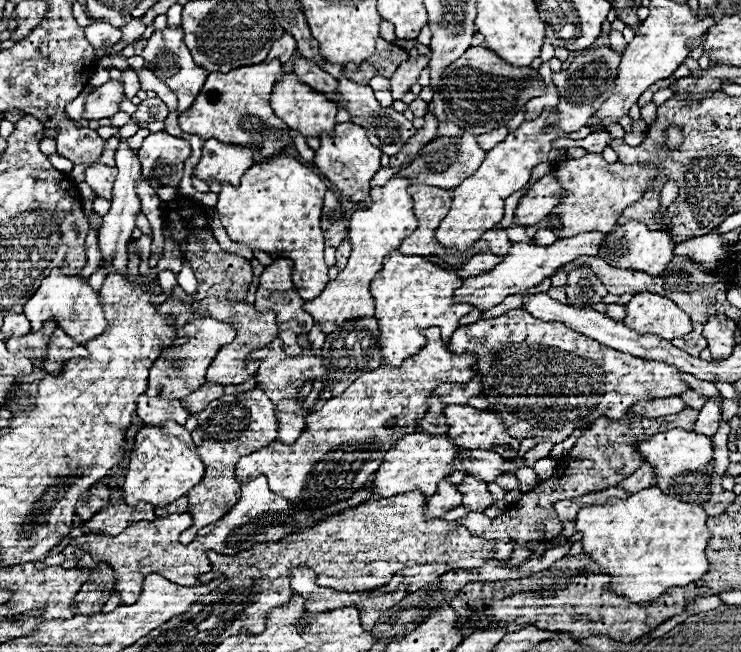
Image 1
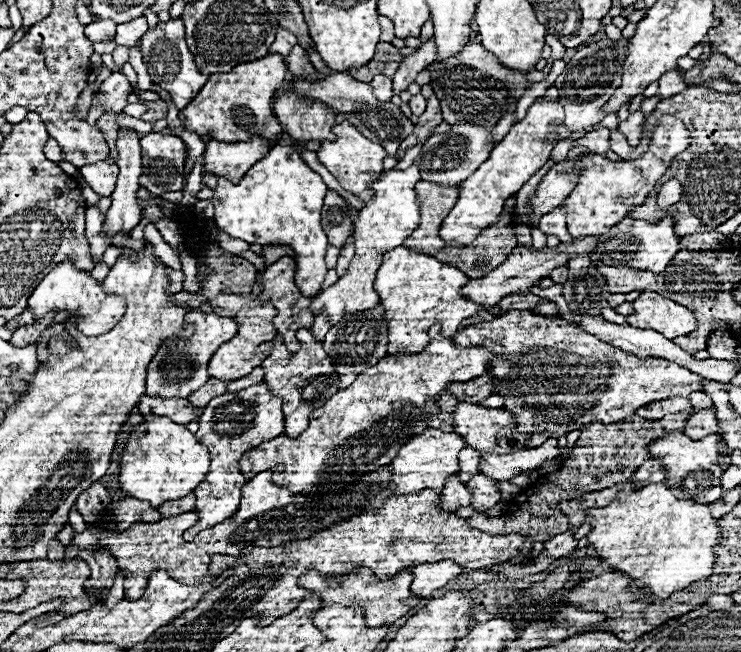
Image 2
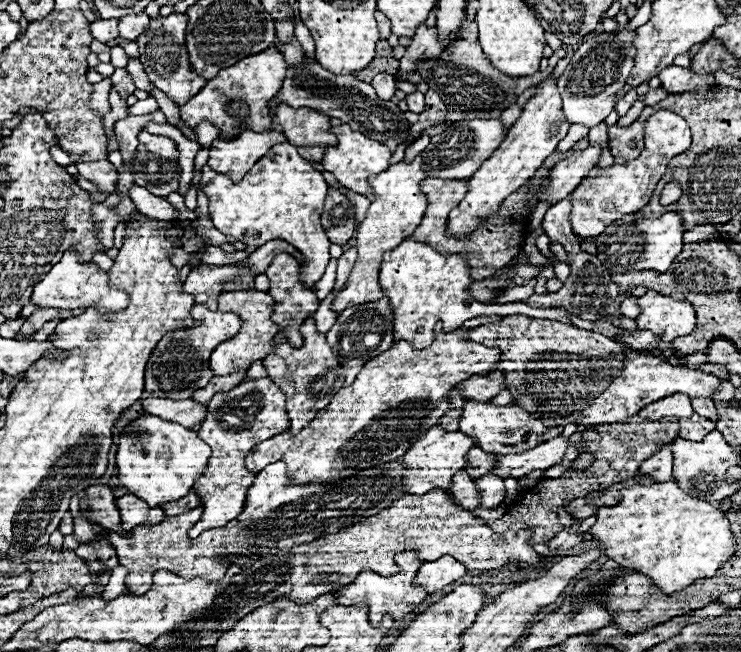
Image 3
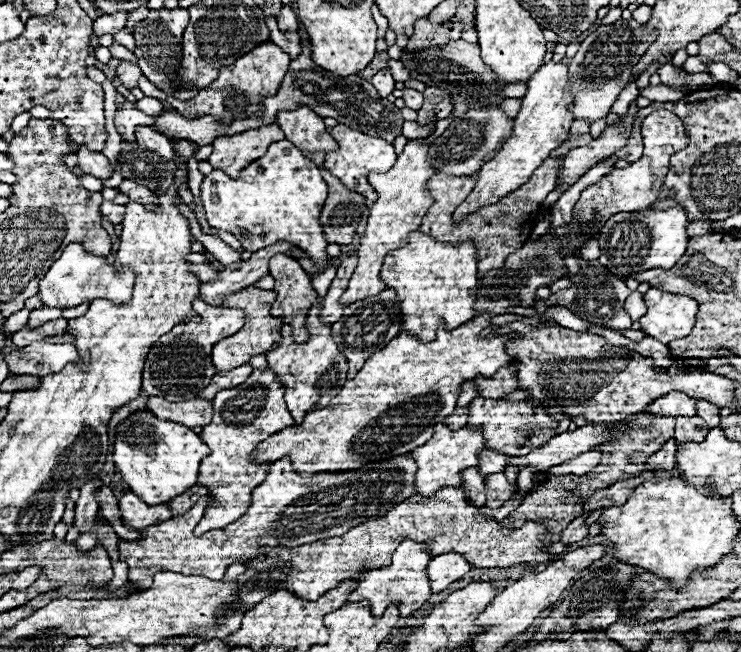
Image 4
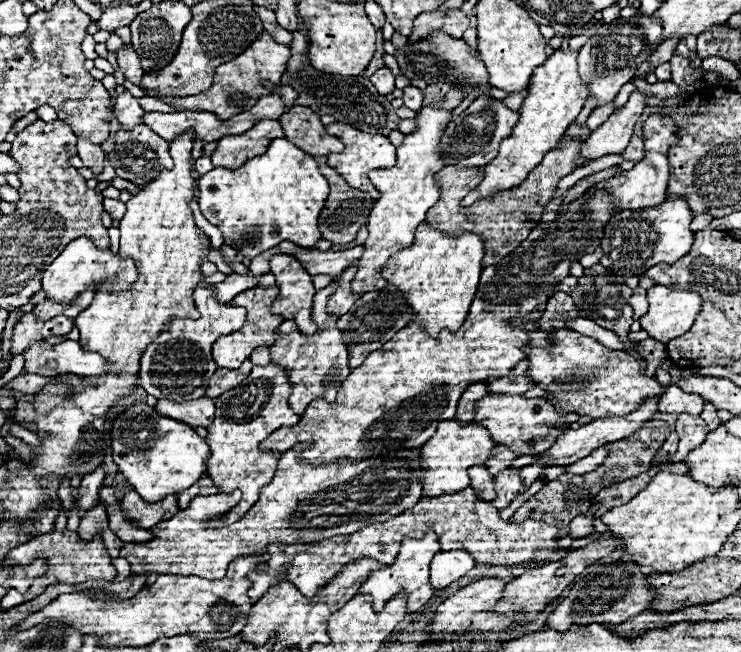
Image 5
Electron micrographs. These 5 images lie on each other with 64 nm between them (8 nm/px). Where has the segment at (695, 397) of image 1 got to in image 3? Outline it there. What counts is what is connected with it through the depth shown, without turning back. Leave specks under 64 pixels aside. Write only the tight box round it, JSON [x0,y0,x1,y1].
[692,398,718,422]

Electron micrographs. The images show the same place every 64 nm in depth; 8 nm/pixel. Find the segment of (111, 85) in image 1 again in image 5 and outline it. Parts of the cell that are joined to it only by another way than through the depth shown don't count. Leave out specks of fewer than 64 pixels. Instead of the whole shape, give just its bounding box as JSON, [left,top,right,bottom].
[118,44,144,84]

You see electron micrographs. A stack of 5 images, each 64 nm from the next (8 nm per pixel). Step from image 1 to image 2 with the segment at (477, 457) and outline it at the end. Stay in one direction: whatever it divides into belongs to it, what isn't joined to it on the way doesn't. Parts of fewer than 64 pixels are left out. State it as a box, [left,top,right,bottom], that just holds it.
[480,438,560,480]

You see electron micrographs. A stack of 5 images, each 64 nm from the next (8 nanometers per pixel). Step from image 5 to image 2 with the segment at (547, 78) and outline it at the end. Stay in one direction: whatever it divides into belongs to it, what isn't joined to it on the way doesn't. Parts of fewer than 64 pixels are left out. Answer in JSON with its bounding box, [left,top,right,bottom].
[440,98,570,244]

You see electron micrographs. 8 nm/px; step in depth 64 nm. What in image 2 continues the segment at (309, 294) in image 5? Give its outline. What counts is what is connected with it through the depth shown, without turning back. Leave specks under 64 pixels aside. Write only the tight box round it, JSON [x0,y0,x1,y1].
[260,256,314,352]

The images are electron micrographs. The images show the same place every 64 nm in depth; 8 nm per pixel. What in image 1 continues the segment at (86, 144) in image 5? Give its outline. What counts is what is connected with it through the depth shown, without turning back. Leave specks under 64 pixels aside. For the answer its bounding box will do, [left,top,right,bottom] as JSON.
[86,162,118,200]

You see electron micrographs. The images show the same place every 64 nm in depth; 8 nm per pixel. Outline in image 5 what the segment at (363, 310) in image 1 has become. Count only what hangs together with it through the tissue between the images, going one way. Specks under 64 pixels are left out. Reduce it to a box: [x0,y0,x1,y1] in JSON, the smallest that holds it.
[352,106,454,294]

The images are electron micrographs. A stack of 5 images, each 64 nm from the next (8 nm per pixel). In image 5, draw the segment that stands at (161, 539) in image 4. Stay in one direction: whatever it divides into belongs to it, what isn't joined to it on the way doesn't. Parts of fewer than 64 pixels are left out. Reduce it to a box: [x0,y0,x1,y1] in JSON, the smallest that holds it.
[120,444,422,586]

